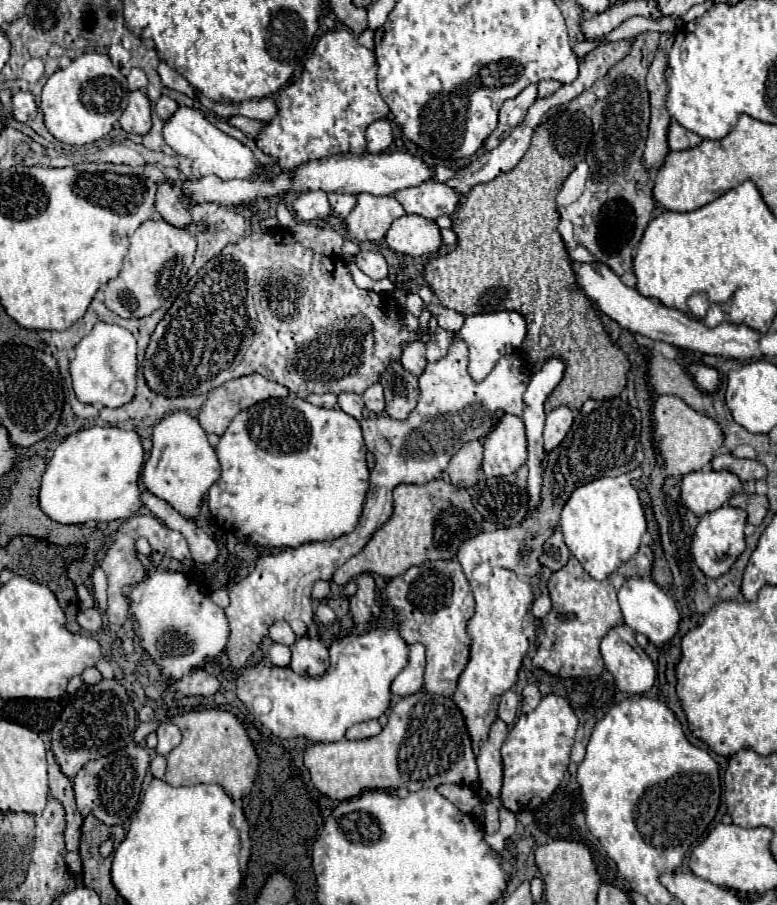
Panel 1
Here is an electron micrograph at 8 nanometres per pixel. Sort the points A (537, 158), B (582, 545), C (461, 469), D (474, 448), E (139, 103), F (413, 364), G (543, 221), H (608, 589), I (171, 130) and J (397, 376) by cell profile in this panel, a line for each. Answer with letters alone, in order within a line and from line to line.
A G
B
C D
E
F
H
I
J

